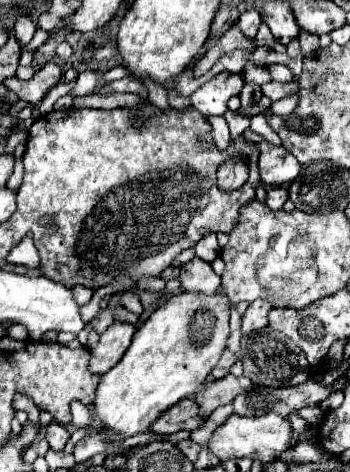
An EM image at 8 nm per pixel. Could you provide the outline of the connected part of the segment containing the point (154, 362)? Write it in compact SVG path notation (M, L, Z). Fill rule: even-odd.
M174 292L164 304L160 304L150 318L136 330L130 348L122 356L122 360L108 370L98 384L96 390L96 402L94 402L94 412L96 420L102 422L104 428L116 430L124 436L134 436L140 432L146 432L158 416L170 408L172 404L180 402L182 398L194 396L198 388L204 384L212 368L218 364L226 340L230 336L230 300L228 296L216 292L214 296L204 296L198 292Z

